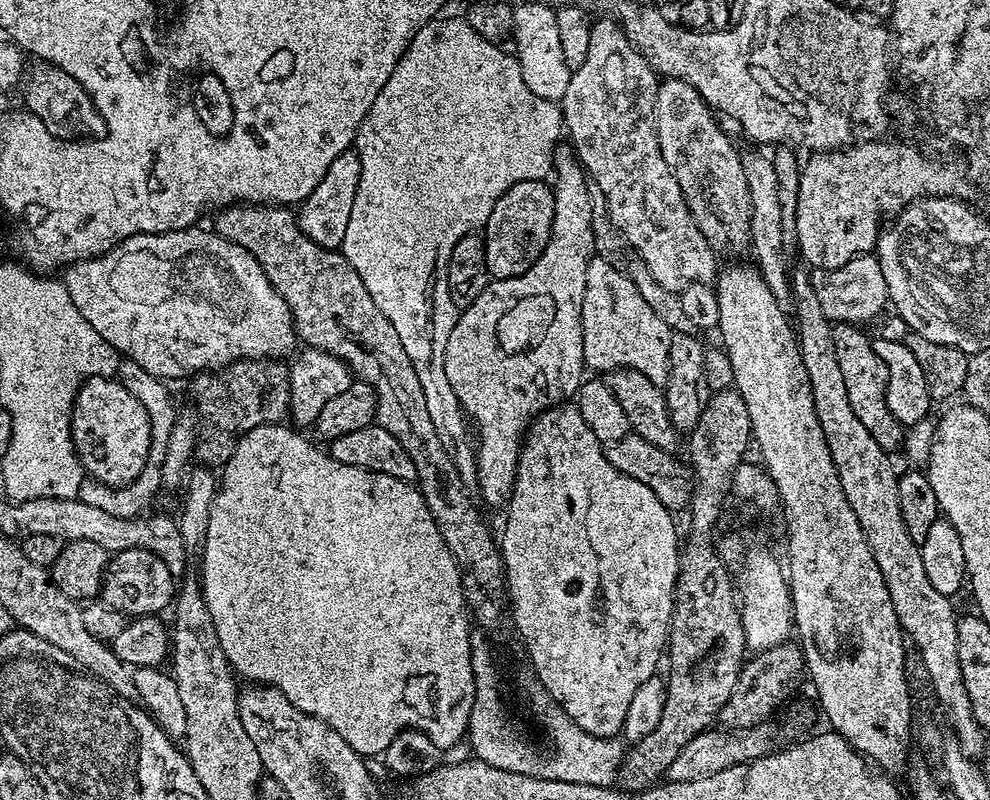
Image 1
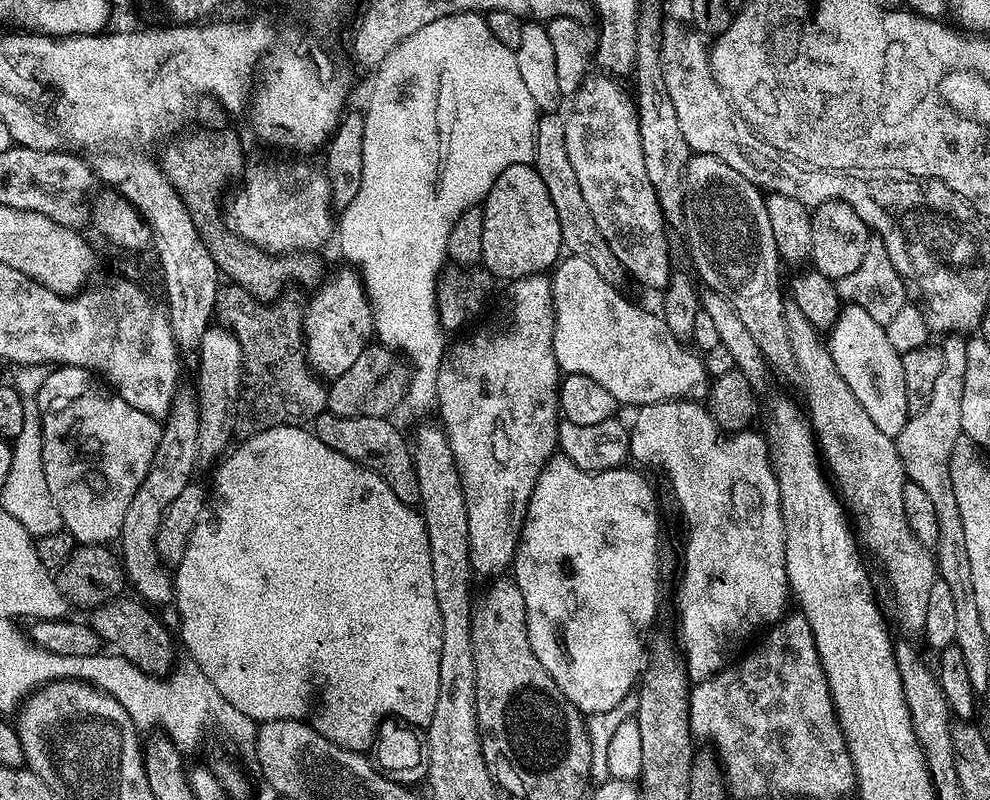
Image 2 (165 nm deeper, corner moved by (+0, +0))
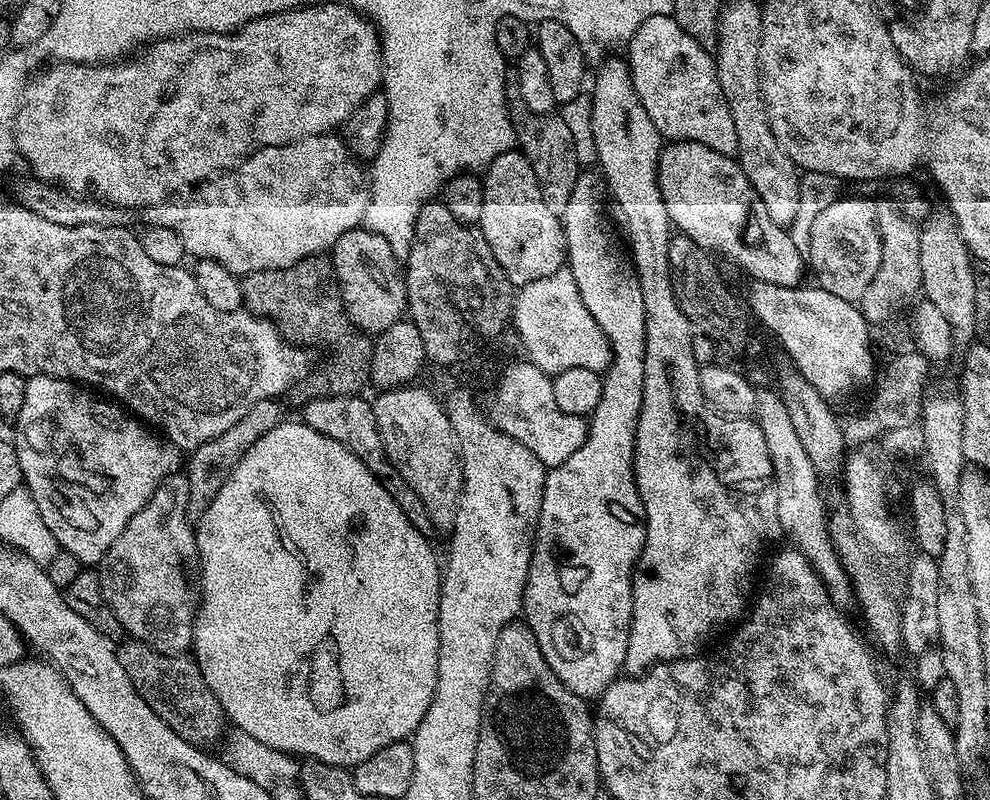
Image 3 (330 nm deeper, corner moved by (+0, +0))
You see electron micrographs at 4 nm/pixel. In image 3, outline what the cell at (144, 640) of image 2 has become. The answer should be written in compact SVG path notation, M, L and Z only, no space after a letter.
M125 639L124 645L119 645L118 655L122 670L126 670L130 682L134 682L134 690L186 742L197 748L207 749L208 744L216 744L224 732L226 717L224 707L210 690L206 678L200 672L195 659L187 655L164 656L146 646L141 640Z

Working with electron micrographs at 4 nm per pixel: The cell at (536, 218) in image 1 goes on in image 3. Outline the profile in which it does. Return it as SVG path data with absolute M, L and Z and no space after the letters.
M513 150L498 154L488 163L482 179L484 197L478 227L490 242L490 250L494 250L494 258L498 258L498 266L502 266L508 281L523 286L565 267L564 225L557 209L550 207L542 194L534 166L530 166L524 153Z

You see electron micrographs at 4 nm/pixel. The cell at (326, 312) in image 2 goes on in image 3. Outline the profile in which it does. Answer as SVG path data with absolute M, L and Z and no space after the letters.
M363 226L346 230L346 234L332 244L330 259L346 314L359 331L379 334L402 319L408 306L404 272L401 261L382 234L374 234Z

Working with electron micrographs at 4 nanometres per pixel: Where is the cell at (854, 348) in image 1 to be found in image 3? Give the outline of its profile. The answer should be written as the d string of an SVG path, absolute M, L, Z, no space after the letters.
M693 140L668 142L663 145L660 154L658 179L666 214L677 233L689 236L699 247L707 249L717 257L725 256L730 263L737 264L752 280L774 282L774 286L791 288L799 288L805 283L806 256L799 253L791 242L789 229L776 224L774 218L766 214L766 206L762 206L758 190L754 190L750 178L746 178L746 174L740 169L739 159L722 154L718 150L710 150L710 146L702 146L702 142Z

